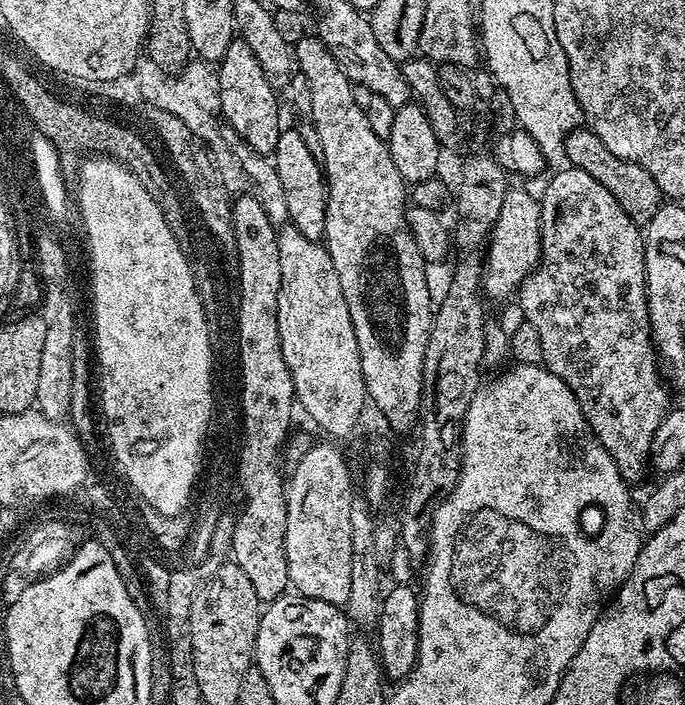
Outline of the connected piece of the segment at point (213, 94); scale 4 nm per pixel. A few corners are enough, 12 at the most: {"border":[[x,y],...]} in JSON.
{"border":[[189,59],[138,81],[207,147],[230,194],[248,176],[220,133],[220,74]]}

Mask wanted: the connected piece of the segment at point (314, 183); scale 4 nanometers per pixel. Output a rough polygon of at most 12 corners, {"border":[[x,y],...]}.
{"border":[[299,127],[270,157],[287,223],[323,241],[328,182]]}

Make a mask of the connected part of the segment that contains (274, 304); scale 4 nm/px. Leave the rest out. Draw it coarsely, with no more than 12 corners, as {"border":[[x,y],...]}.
{"border":[[235,197],[244,508],[231,559],[289,591],[280,451],[296,391],[278,330],[278,228]]}

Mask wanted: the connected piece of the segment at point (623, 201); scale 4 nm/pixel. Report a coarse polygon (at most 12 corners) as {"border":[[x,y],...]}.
{"border":[[581,126],[564,159],[614,194],[636,224],[658,214],[654,174],[602,146]]}

